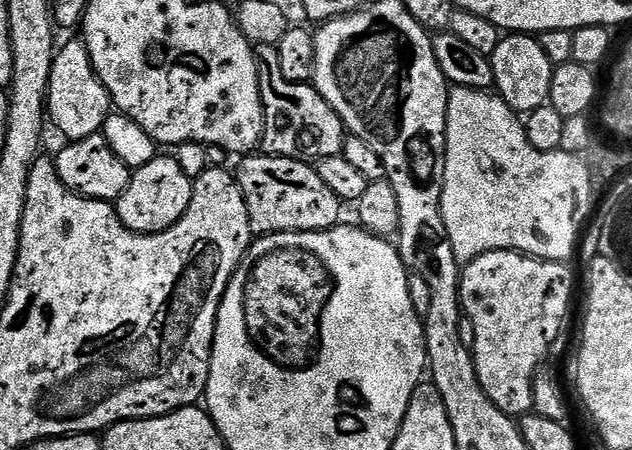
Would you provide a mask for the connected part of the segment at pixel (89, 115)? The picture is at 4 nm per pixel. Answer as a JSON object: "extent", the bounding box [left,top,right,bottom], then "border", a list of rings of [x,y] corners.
{"extent":[47,39,111,141],"border":[[[84,39],[69,40],[56,49],[49,75],[49,95],[47,97],[47,116],[66,137],[66,141],[82,140],[98,135],[104,129],[105,120],[111,115],[109,91],[98,78],[91,62]]]}

